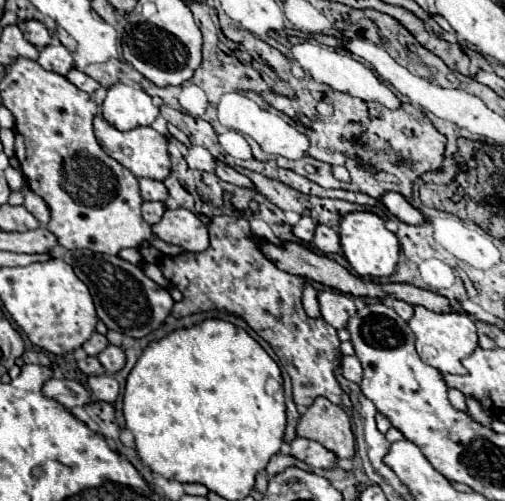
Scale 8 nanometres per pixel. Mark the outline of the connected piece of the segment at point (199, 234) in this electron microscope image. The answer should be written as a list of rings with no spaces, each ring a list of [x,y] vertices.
[[[187,208],[165,210],[161,222],[153,224],[153,234],[167,244],[185,248],[187,252],[203,252],[209,248],[207,226]]]

